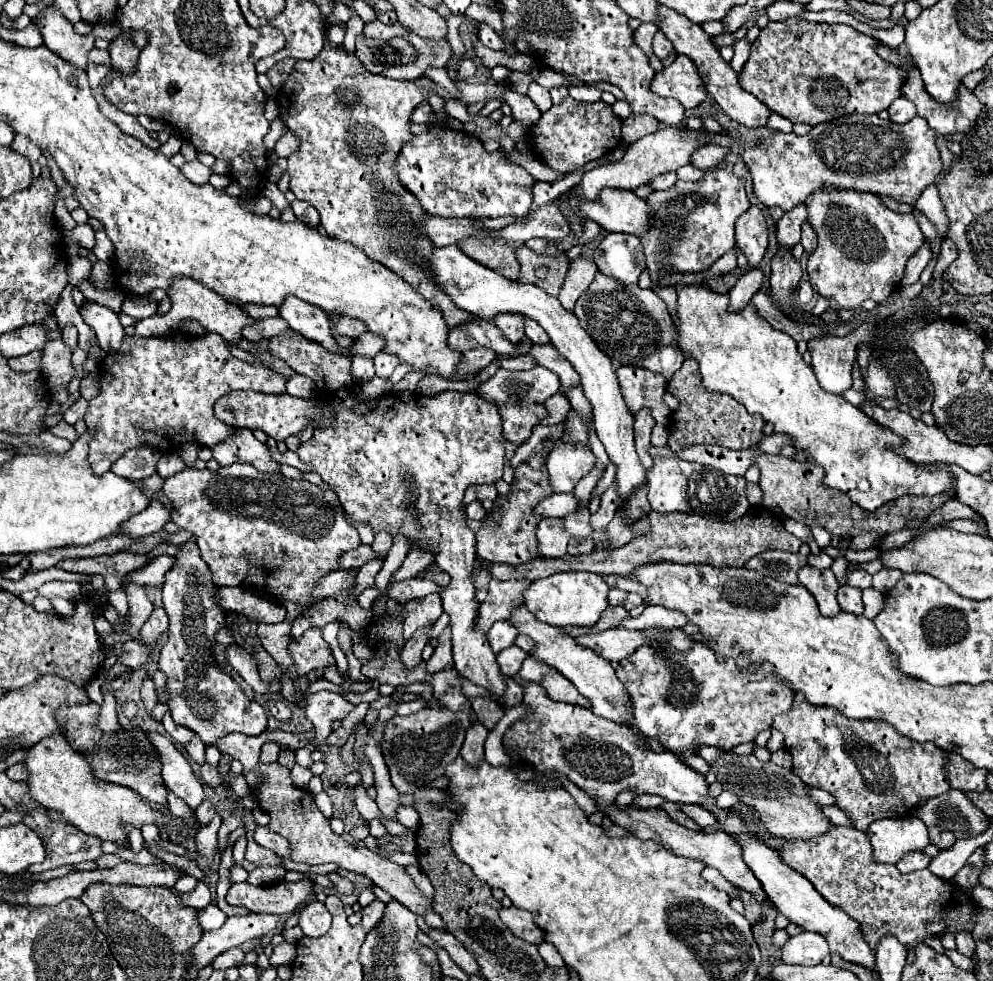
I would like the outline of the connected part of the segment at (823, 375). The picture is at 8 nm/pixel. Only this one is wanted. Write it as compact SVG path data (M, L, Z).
M862 324L846 337L826 335L808 341L812 355L812 369L818 377L822 389L830 393L844 393L852 387L852 363L856 357L856 345L860 341L872 339L880 333L881 327Z

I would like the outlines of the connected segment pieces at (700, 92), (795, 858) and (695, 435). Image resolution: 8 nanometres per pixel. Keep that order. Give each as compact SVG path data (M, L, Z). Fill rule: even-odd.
M676 55L672 65L656 73L650 89L656 95L678 99L684 109L694 109L708 97L706 85L698 75L696 65L686 55Z
M832 825L826 833L808 841L784 839L784 847L778 853L788 867L810 879L828 903L844 909L860 923L864 939L872 949L888 933L912 949L916 943L924 943L928 935L972 929L976 921L976 905L968 895L958 889L952 891L948 881L932 875L928 869L900 873L896 865L874 861L870 839L854 827Z
M685 356L682 367L674 373L668 383L668 391L680 399L680 407L670 417L670 439L668 447L672 451L680 451L684 447L692 447L696 443L720 443L728 449L748 449L754 447L762 437L764 421L758 415L752 415L730 395L712 393L704 387L698 363L690 356Z

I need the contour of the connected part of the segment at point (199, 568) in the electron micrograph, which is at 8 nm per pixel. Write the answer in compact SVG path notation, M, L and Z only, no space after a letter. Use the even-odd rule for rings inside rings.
M194 541L182 545L182 551L176 555L176 561L178 561L178 565L174 565L172 573L166 575L166 583L162 589L164 609L170 617L170 631L168 631L168 641L162 647L160 661L158 661L160 671L164 671L168 675L166 687L170 691L172 719L178 725L184 725L184 727L192 729L194 733L198 733L206 745L214 745L220 737L224 737L226 733L232 733L232 731L244 733L244 735L260 735L268 727L268 717L266 717L262 705L258 705L254 699L244 695L244 691L236 685L236 681L230 675L226 675L222 669L218 669L218 665L212 659L214 635L226 625L226 613L222 613L220 607L214 603L214 599L210 597L210 593L214 589L210 569L200 559L200 553L198 553L198 547Z

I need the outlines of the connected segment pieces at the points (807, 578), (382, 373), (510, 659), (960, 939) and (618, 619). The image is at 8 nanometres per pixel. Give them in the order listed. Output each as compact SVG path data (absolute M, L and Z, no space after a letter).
M802 567L798 571L800 585L804 585L816 599L820 613L822 615L838 615L840 605L836 601L836 591L838 591L838 581L832 573L832 569L816 569L816 567Z
M378 353L374 357L374 367L376 367L376 375L378 377L388 379L392 375L392 371L394 371L396 365L398 365L398 357L394 357L390 353Z
M512 645L510 649L504 649L502 653L498 653L496 657L498 657L498 665L500 665L502 673L506 673L508 677L514 677L514 673L520 671L520 665L522 665L526 653L520 647Z
M958 931L956 933L956 945L958 945L958 951L962 955L968 955L968 957L974 955L974 939L972 939L970 931Z
M608 607L606 613L602 613L600 621L592 627L588 627L588 633L600 633L604 629L610 629L610 627L618 627L624 619L628 619L628 611L624 607Z

